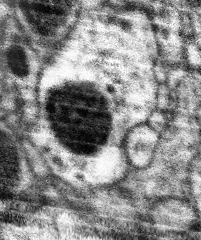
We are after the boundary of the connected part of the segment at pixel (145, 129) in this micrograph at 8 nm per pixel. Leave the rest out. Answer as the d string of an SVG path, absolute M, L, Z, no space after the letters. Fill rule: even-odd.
M151 124L139 125L126 137L126 148L135 171L145 169L154 163L162 133Z

